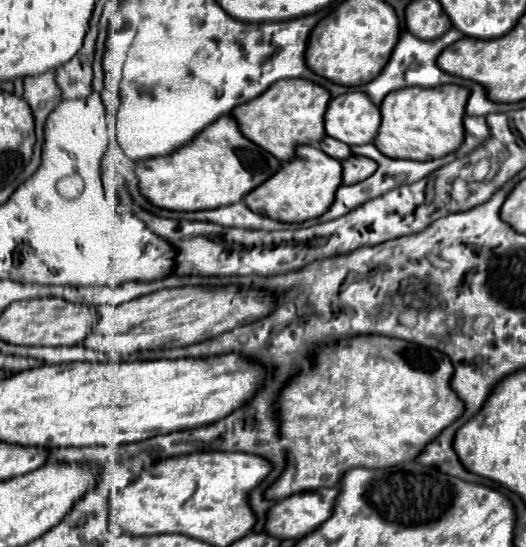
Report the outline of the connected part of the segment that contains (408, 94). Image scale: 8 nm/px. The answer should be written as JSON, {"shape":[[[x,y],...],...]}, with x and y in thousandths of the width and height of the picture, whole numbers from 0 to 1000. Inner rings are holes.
{"shape":[[[837,155],[825,163],[772,159],[745,166],[726,185],[726,229],[715,250],[715,269],[753,291],[817,294],[863,280],[882,254],[878,218],[886,210],[894,163],[875,155]]]}

